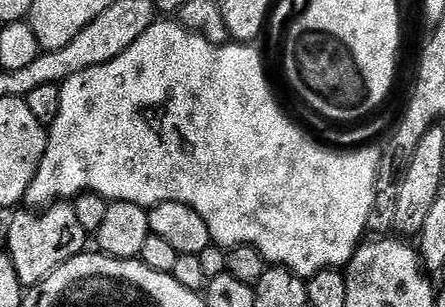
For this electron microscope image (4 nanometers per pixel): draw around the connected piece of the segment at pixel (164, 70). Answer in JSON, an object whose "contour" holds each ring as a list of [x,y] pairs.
{"contour":[[[161,18],[154,22],[143,34],[143,38],[139,38],[139,42],[135,42],[126,52],[119,54],[119,58],[103,66],[83,70],[83,74],[75,74],[61,85],[59,118],[55,118],[55,122],[48,125],[47,150],[35,174],[35,182],[31,182],[27,190],[24,203],[30,209],[44,210],[50,204],[58,203],[59,198],[76,198],[88,192],[102,196],[110,202],[131,202],[146,210],[163,202],[183,202],[191,206],[191,210],[195,210],[195,214],[199,214],[203,222],[207,222],[207,230],[211,234],[213,244],[226,250],[251,246],[259,250],[259,254],[263,254],[263,258],[270,265],[286,268],[306,278],[328,268],[344,269],[366,239],[365,227],[368,226],[369,219],[374,219],[375,216],[375,178],[381,161],[380,151],[375,147],[361,148],[358,152],[332,152],[331,149],[308,140],[277,105],[277,100],[269,89],[269,80],[265,77],[265,64],[256,52],[256,47],[240,42],[209,44],[202,36],[188,32],[181,23],[173,21],[172,24],[169,20],[172,19]]]}

